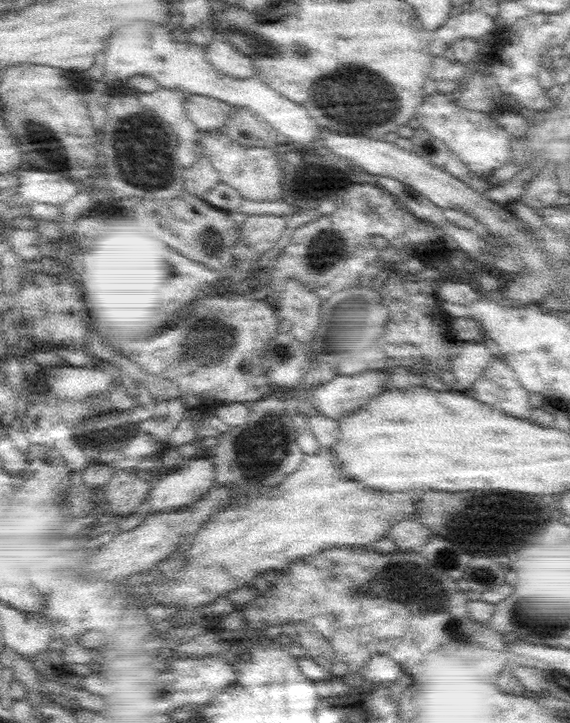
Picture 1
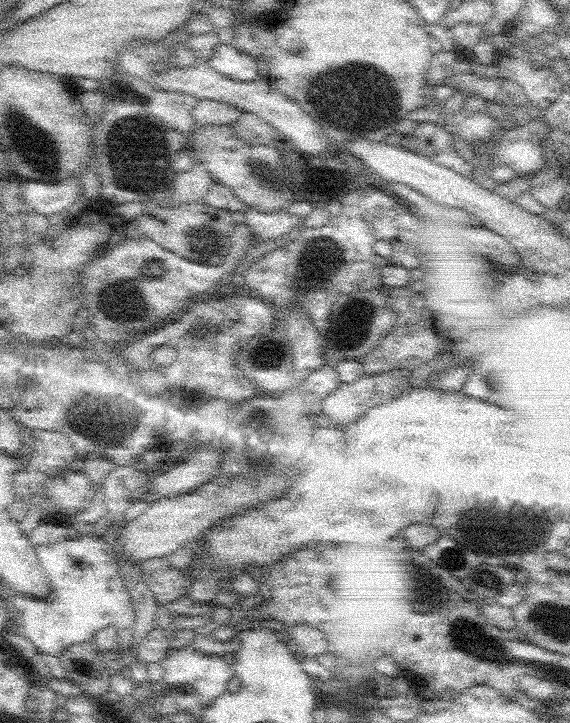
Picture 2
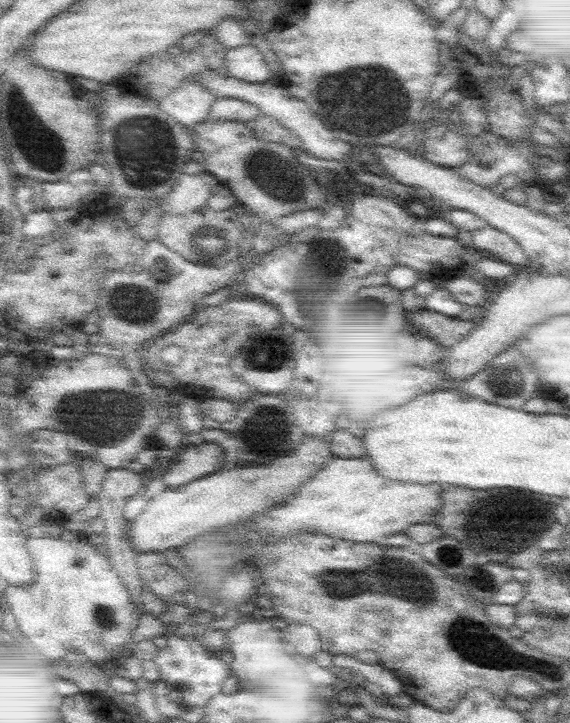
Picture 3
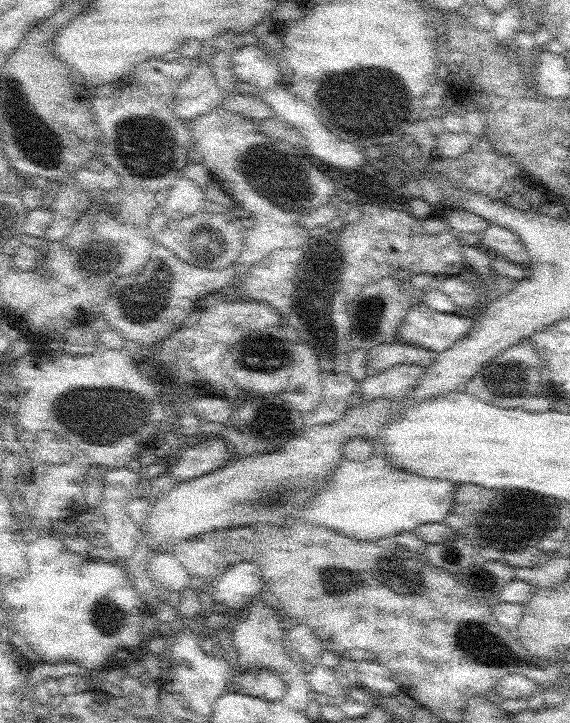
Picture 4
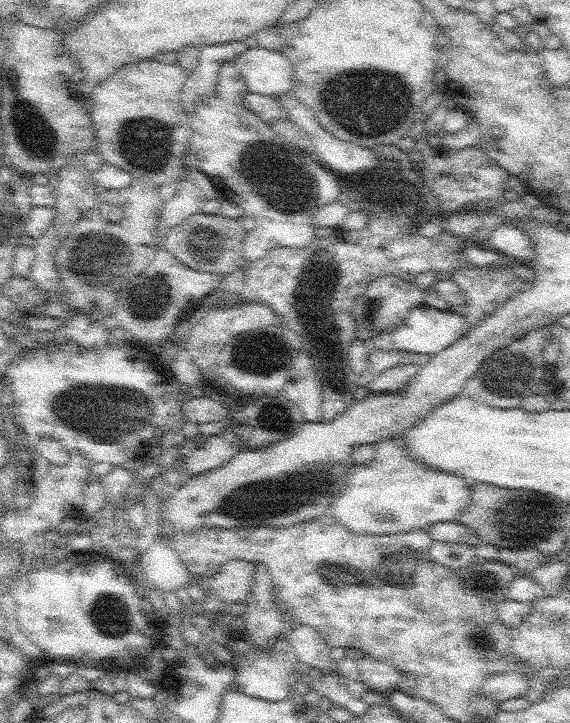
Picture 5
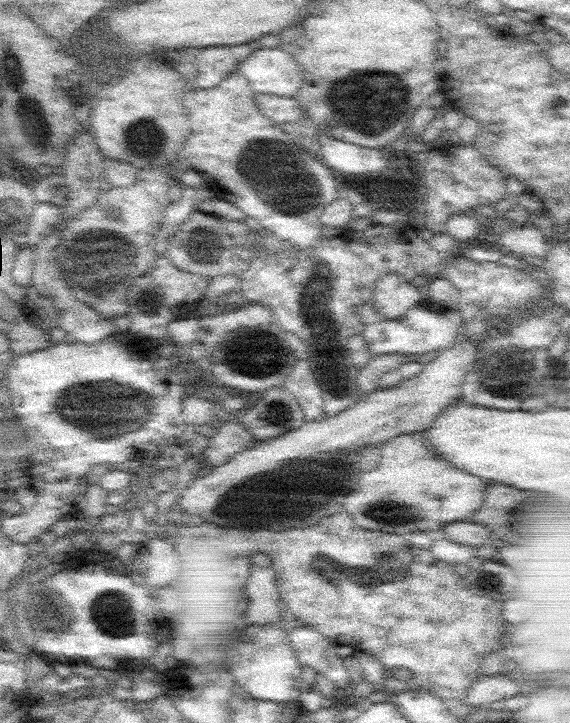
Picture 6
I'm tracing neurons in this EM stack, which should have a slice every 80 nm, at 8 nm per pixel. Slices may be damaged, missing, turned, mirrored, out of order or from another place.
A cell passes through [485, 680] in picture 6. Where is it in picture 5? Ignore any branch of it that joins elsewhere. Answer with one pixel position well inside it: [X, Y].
[511, 685]

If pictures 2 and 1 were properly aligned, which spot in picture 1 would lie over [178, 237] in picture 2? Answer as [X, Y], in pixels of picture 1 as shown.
[184, 238]

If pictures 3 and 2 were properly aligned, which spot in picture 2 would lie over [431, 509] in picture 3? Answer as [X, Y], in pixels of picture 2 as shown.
[438, 509]

